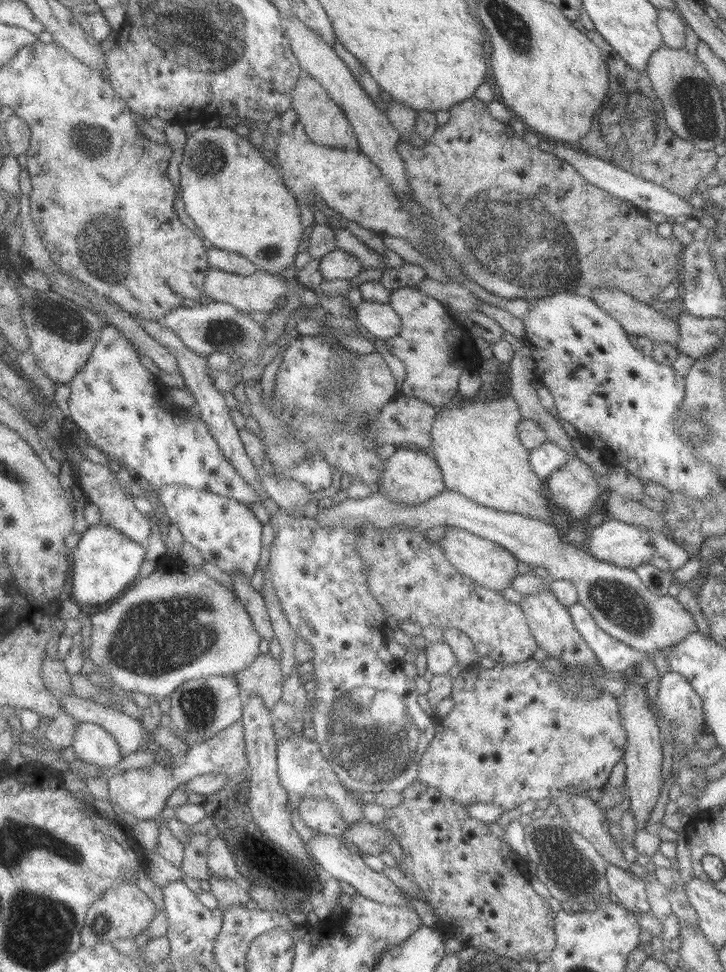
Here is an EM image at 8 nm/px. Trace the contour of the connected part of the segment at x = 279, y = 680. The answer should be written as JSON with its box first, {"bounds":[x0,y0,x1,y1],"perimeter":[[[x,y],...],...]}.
{"bounds":[236,653,285,711],"perimeter":[[[271,653],[260,654],[249,668],[236,674],[245,696],[260,696],[272,711],[285,695],[285,683],[282,662]]]}

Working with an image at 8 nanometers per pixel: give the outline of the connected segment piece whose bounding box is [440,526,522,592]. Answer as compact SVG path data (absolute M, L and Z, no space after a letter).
M449 526L447 535L440 541L444 553L464 572L477 583L489 589L502 592L504 588L512 586L514 578L520 572L520 558L516 557L506 547L469 532L462 528Z

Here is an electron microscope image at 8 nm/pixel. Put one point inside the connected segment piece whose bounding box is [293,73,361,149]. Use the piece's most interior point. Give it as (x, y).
(326, 121)

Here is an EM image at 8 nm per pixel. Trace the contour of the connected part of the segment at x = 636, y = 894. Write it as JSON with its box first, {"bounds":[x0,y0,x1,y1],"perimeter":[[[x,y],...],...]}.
{"bounds":[607,864,651,914],"perimeter":[[[607,864],[607,882],[610,891],[624,907],[632,912],[649,914],[651,907],[642,879],[619,866]]]}

